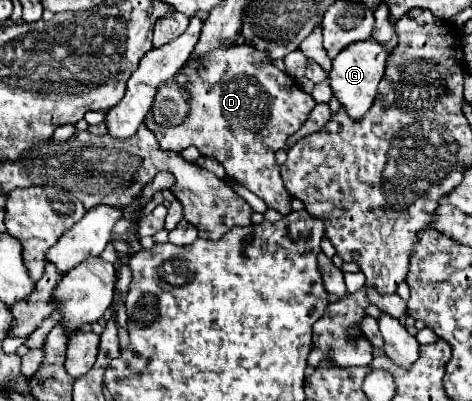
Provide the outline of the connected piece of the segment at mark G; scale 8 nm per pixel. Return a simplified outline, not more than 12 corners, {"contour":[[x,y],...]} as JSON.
{"contour":[[374,38],[332,60],[330,86],[350,118],[376,98],[390,52]]}

